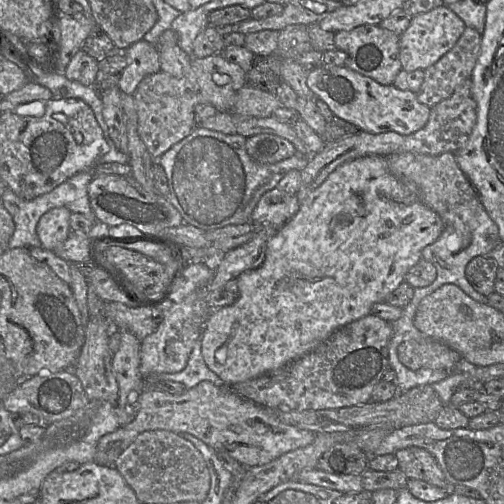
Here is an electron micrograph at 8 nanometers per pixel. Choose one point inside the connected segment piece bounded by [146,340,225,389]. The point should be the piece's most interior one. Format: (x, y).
(196, 371)

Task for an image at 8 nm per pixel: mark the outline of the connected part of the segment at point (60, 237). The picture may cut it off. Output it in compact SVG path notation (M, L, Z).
M66 207L53 208L39 220L36 228L42 248L55 251L68 238L70 216L72 212Z

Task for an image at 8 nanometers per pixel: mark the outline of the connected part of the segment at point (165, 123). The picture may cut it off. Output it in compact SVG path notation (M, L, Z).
M221 54L205 58L192 57L189 71L182 77L162 71L146 76L132 96L138 114L137 132L154 161L196 128L196 105L210 104L218 112L230 112L237 92L245 85L246 72L239 65L225 60Z

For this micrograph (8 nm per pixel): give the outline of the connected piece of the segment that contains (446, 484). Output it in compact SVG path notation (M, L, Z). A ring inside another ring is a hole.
M408 447L396 452L399 469L408 479L422 480L444 489L448 495L454 493L456 485L445 477L435 457L419 447Z

